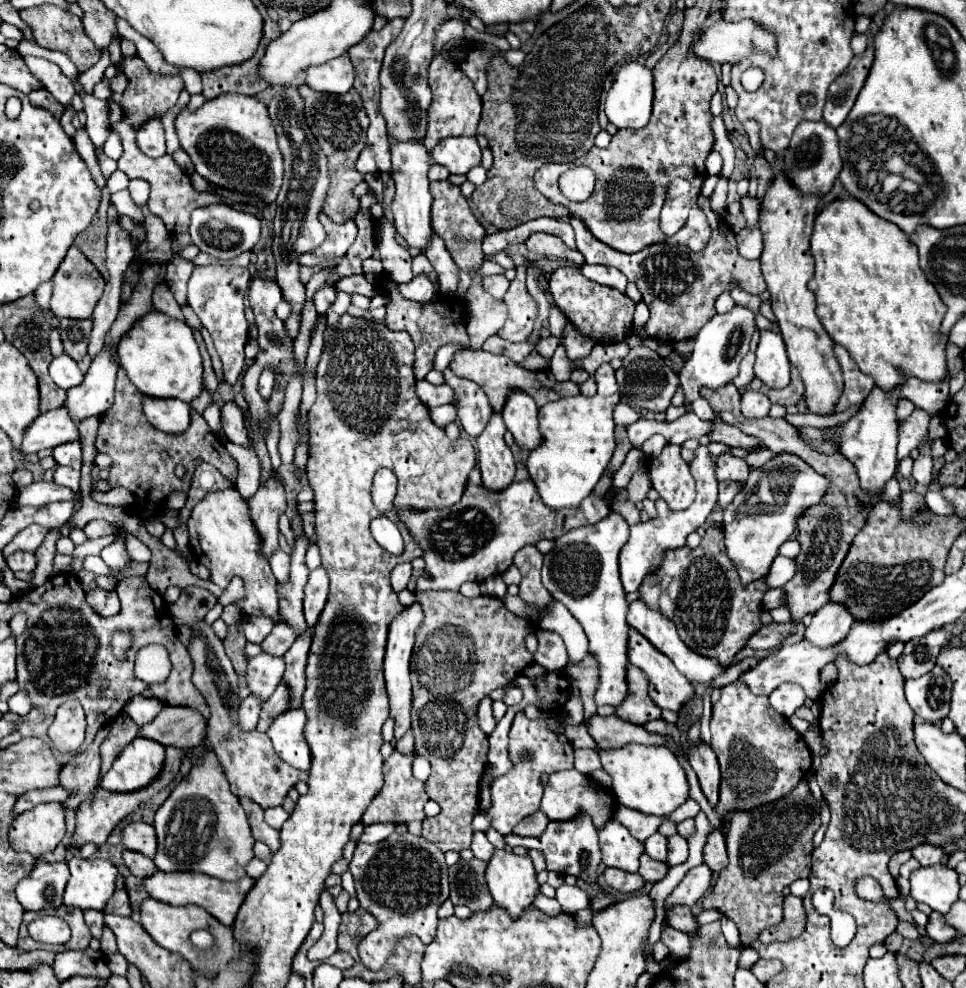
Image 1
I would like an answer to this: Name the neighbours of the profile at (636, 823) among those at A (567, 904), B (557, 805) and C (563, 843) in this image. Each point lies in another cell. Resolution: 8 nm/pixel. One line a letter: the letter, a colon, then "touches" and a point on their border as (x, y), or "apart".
A: apart
B: touches (614, 810)
C: apart

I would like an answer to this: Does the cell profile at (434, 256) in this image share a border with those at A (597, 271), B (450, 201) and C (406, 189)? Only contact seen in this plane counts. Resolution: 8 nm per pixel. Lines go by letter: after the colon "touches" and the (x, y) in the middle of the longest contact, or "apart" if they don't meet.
A: apart
B: touches (446, 248)
C: touches (428, 241)

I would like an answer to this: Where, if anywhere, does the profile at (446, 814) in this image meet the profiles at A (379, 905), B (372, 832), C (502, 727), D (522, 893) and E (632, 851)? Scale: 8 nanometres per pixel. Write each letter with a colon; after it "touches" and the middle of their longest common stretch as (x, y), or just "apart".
A: touches (432, 843)
B: apart
C: touches (488, 750)
D: apart
E: apart

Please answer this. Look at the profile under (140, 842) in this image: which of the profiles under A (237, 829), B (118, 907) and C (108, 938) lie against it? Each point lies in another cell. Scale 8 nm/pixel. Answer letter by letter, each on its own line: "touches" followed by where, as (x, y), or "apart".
A: touches (156, 839)
B: apart
C: apart

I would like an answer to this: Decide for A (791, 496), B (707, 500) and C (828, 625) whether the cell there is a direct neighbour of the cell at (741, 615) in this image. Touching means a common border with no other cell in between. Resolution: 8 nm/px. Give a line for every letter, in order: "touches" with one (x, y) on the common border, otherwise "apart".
A: touches (735, 564)
B: touches (659, 564)
C: apart

